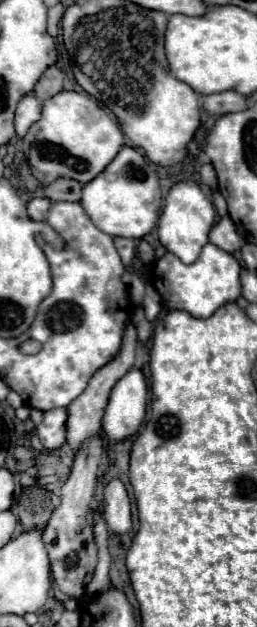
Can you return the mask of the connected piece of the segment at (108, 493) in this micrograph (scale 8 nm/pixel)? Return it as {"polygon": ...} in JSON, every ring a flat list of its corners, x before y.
{"polygon":[[112,479,104,489,104,509,102,515,108,523,108,529,114,535,124,535,132,529,130,517,130,499,122,481]]}

